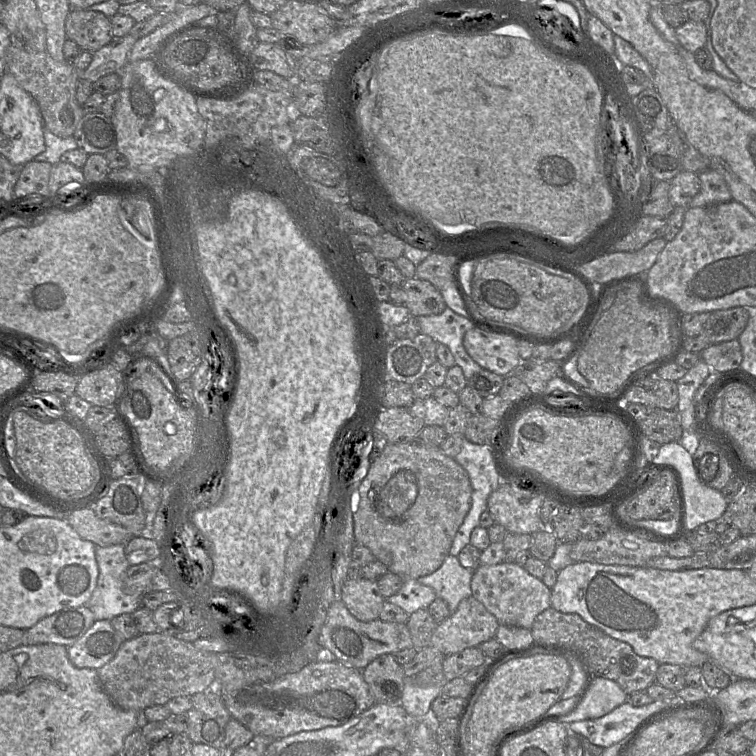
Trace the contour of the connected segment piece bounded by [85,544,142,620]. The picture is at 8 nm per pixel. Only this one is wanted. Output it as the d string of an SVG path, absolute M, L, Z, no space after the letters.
M125 544L95 547L98 565L96 586L87 607L95 620L111 620L121 614L132 614L142 606L142 596L131 596L123 591L123 573L129 568Z

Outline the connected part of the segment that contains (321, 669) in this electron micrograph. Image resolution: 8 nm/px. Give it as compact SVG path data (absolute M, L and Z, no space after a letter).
M338 659L311 662L300 671L287 673L273 681L253 683L237 689L220 690L219 693L233 718L246 726L254 735L271 736L275 739L301 731L342 725L376 704L368 684L362 676L362 670L348 666Z

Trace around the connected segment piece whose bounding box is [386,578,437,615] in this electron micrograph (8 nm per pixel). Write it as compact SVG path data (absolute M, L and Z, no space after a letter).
M403 578L403 586L397 594L386 598L386 601L402 608L407 614L428 608L437 598L435 591L419 583L418 579Z

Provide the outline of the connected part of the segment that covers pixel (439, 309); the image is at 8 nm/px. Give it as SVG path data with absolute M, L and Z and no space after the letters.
M417 277L408 278L401 285L404 291L404 304L410 316L429 316L441 314L446 309L441 291L429 281Z

